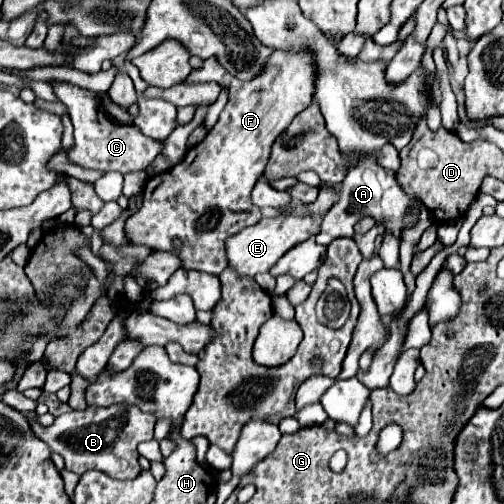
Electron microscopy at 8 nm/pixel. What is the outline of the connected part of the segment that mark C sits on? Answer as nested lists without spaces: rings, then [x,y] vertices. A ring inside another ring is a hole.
[[[54,84],[54,92],[60,98],[62,104],[66,104],[72,124],[74,124],[74,144],[64,150],[68,160],[72,164],[78,164],[88,170],[116,170],[116,172],[134,172],[134,170],[146,170],[146,166],[160,154],[162,140],[154,140],[146,136],[144,132],[138,132],[134,124],[116,124],[108,118],[108,114],[98,108],[98,104],[92,98],[90,90],[82,90],[74,84]]]

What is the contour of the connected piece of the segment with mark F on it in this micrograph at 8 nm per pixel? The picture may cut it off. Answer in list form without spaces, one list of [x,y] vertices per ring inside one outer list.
[[[276,50],[276,52],[272,52],[272,56],[266,60],[262,72],[260,72],[258,76],[254,76],[254,80],[234,80],[234,78],[232,78],[230,84],[228,84],[228,88],[230,88],[230,100],[228,100],[224,112],[220,114],[216,126],[214,126],[214,128],[208,132],[208,136],[204,138],[204,142],[200,142],[198,146],[190,148],[190,150],[186,152],[186,156],[182,158],[182,162],[178,162],[174,168],[170,168],[170,170],[166,170],[166,172],[162,172],[162,174],[158,174],[158,176],[148,178],[148,182],[146,182],[146,186],[144,186],[144,204],[142,204],[142,208],[126,220],[126,236],[128,236],[128,240],[130,240],[132,244],[144,244],[144,246],[148,246],[148,248],[152,248],[152,250],[174,252],[174,254],[182,260],[182,268],[188,268],[188,270],[194,268],[194,270],[202,270],[202,272],[208,272],[208,274],[214,274],[214,276],[218,276],[218,274],[228,266],[226,252],[224,252],[224,240],[226,240],[228,236],[240,232],[242,228],[246,228],[246,226],[250,226],[250,224],[256,224],[256,222],[262,218],[262,212],[250,202],[250,192],[252,192],[254,184],[258,182],[258,178],[260,178],[262,172],[264,172],[264,166],[266,166],[266,162],[268,162],[268,156],[270,156],[270,148],[272,148],[272,144],[274,144],[274,138],[278,138],[278,136],[290,126],[290,122],[294,120],[296,114],[300,114],[304,108],[308,108],[308,106],[312,104],[312,94],[314,94],[314,62],[310,60],[310,54],[306,54],[306,52],[286,54],[286,52]]]

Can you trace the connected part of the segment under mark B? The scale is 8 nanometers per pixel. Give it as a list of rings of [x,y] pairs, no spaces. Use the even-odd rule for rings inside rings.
[[[112,404],[112,406],[88,406],[82,412],[66,412],[58,416],[50,426],[42,426],[36,420],[36,410],[26,412],[26,418],[36,432],[40,440],[44,440],[52,452],[60,454],[66,462],[66,468],[84,474],[86,470],[102,470],[108,476],[114,476],[118,480],[136,478],[140,474],[138,464],[138,450],[136,446],[140,442],[146,442],[154,434],[154,422],[156,418],[152,414],[142,412],[138,406],[128,404]]]

